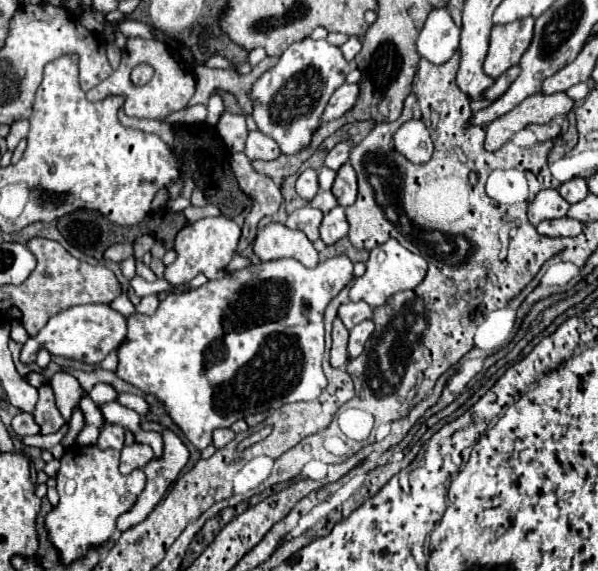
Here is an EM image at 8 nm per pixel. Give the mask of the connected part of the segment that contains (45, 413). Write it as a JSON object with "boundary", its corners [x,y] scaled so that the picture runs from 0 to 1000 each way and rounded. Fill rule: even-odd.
{"boundary":[[[74,669],[64,680],[64,690],[67,690],[67,697],[64,697],[64,708],[60,708],[60,718],[57,718],[57,736],[67,743],[70,760],[87,760],[87,757],[104,750],[107,732],[94,718],[90,690],[87,690],[87,680],[84,680],[80,669]]]}

